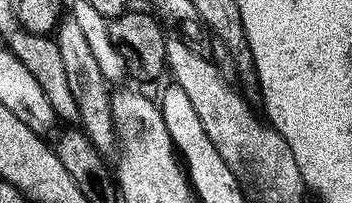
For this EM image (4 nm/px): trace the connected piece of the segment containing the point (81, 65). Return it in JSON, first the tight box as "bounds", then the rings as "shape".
{"bounds":[56,17,116,153],"shape":[[[71,17],[63,18],[56,28],[56,38],[60,58],[64,61],[64,73],[68,73],[68,85],[74,90],[74,96],[78,102],[80,129],[90,138],[98,152],[108,153],[110,150],[113,152],[116,147],[116,136],[110,108],[112,95],[109,90],[106,92],[108,82],[101,75],[99,66],[96,65],[96,59],[88,47],[87,38],[84,37],[79,22]]]}

